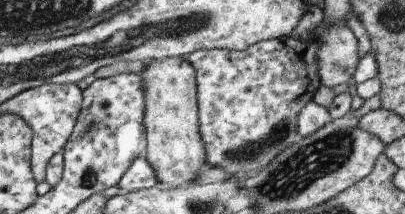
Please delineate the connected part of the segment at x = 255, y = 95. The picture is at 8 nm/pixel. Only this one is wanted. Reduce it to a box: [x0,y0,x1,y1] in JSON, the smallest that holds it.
[187,20,326,179]

